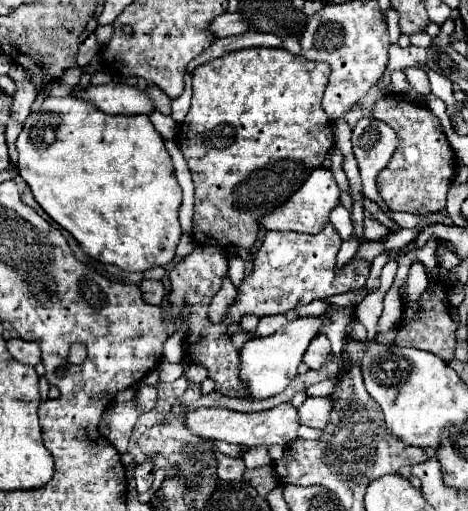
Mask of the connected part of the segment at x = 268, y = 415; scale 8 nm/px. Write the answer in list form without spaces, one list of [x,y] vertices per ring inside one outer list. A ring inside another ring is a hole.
[[[281,403],[273,409],[261,411],[261,413],[237,413],[229,409],[193,409],[187,413],[183,425],[199,437],[205,439],[215,439],[215,441],[227,441],[227,443],[237,443],[237,445],[247,445],[247,447],[271,447],[271,445],[289,445],[293,443],[299,435],[299,409],[293,403]]]

